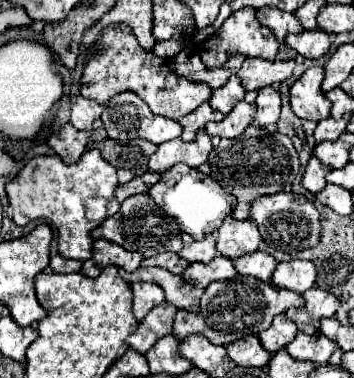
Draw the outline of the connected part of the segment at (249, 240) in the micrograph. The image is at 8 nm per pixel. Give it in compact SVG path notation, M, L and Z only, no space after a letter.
M228 215L218 229L216 249L220 255L224 255L228 259L236 259L236 257L256 251L260 241L262 241L262 237L252 219L236 221L234 217Z

